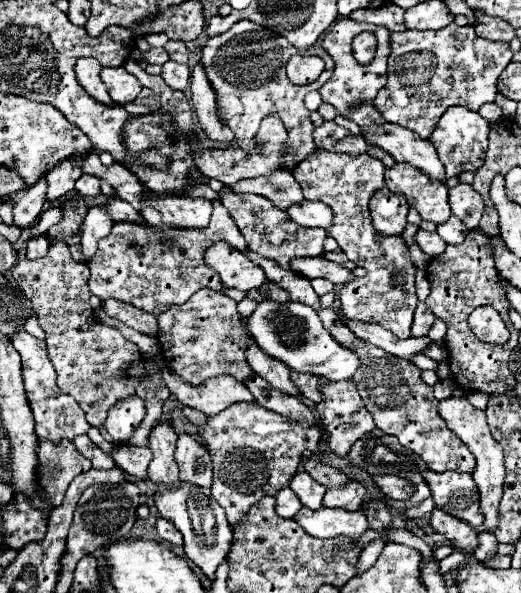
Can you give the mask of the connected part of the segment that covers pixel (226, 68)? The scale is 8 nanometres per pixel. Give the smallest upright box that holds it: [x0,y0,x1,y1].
[201,20,333,170]

